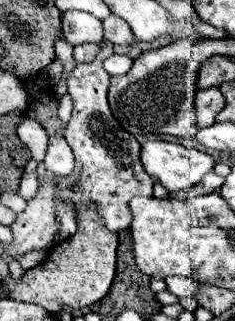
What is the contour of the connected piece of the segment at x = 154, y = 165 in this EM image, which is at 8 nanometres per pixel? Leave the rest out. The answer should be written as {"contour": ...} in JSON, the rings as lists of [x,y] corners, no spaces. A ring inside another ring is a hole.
{"contour":[[[145,142],[141,148],[141,164],[145,168],[145,172],[155,178],[161,186],[165,186],[169,192],[179,192],[179,190],[187,190],[191,186],[195,186],[207,172],[213,170],[215,160],[211,154],[195,150],[195,148],[185,148],[181,144],[173,144],[173,142]]]}

